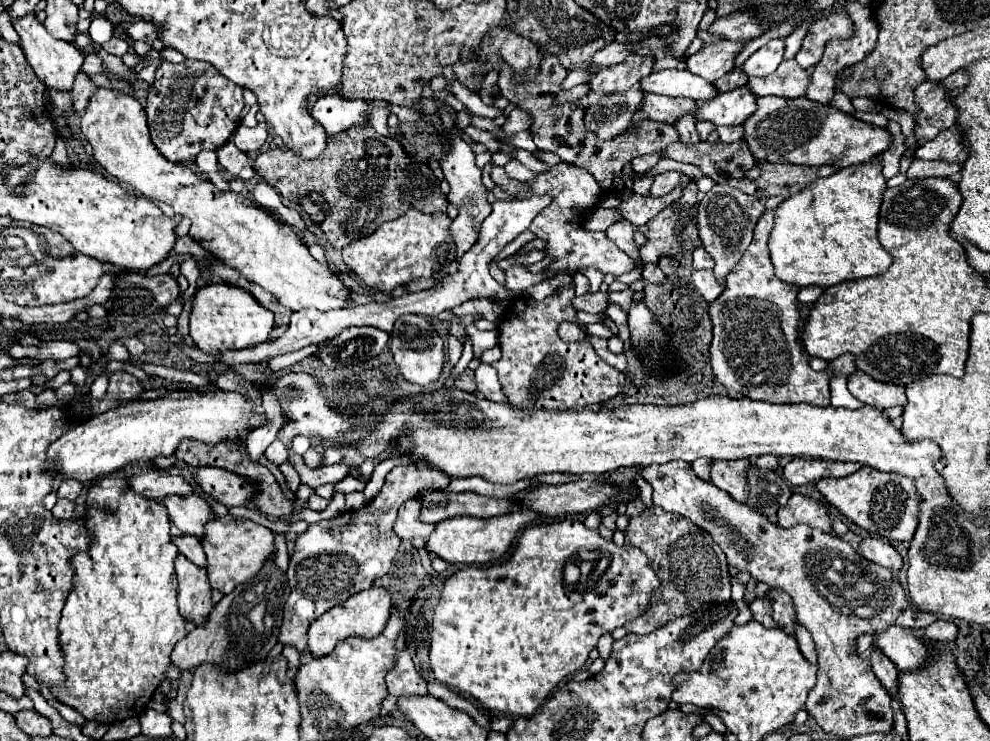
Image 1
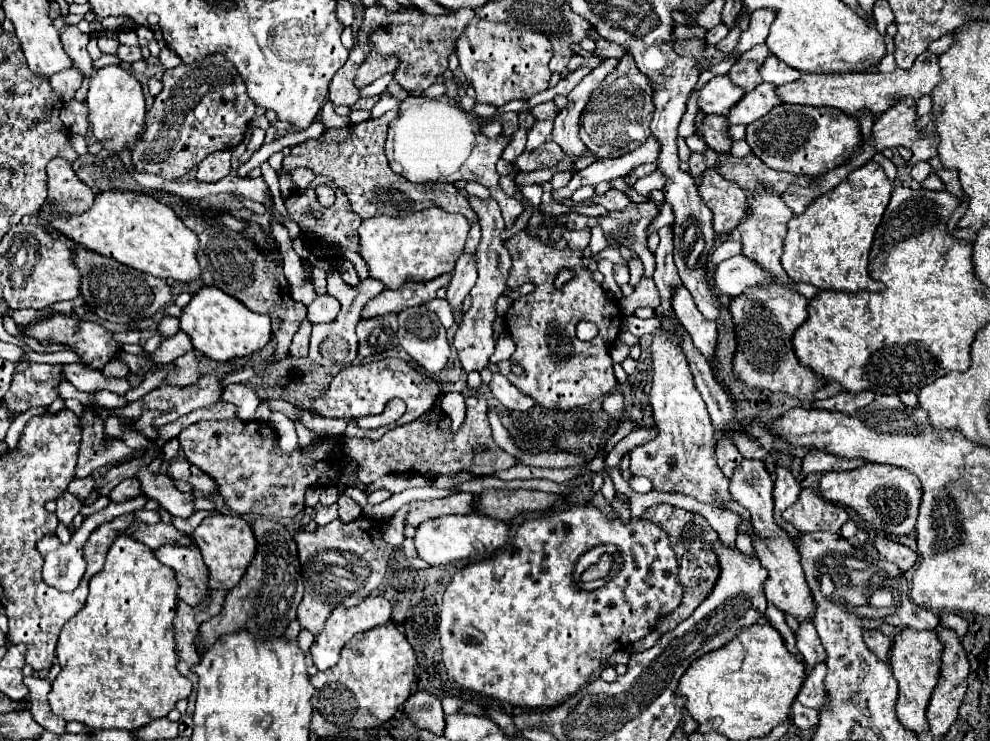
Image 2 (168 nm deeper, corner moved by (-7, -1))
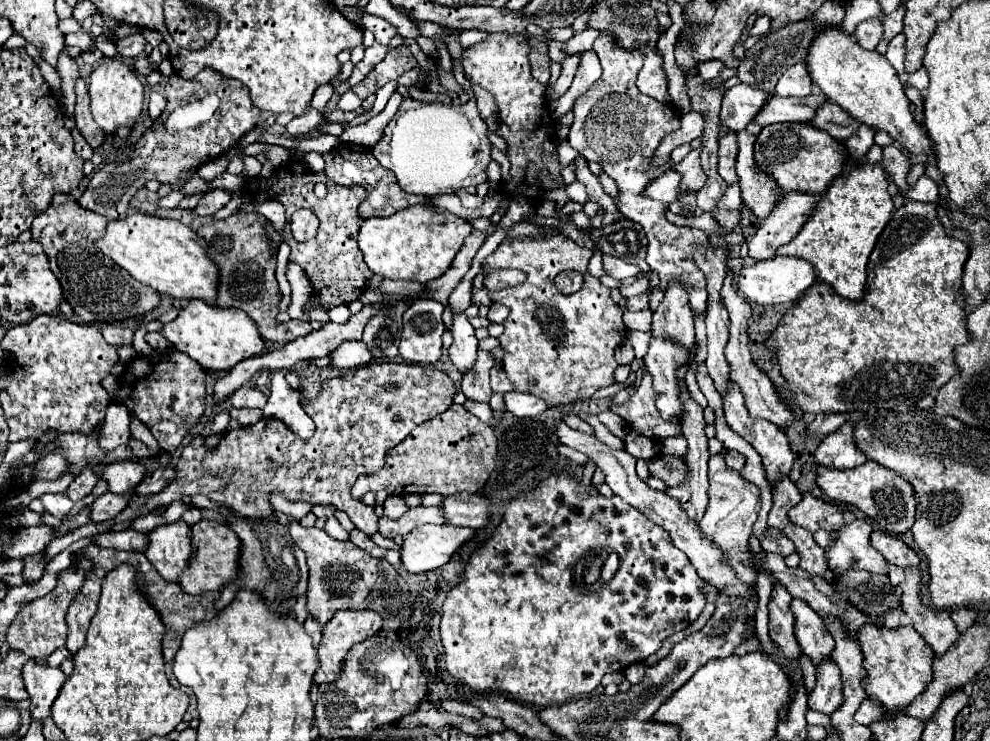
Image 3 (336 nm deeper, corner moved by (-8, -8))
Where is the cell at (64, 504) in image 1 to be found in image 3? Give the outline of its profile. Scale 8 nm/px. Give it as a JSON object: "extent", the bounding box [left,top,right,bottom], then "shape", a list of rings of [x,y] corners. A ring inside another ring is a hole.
{"extent":[39,493,75,519],"shape":[[[47,493],[47,495],[41,495],[39,499],[41,499],[45,511],[51,513],[53,517],[57,517],[57,519],[65,519],[69,515],[69,511],[73,509],[73,505],[75,505],[71,499],[67,499],[65,493],[57,493],[57,495]]]}

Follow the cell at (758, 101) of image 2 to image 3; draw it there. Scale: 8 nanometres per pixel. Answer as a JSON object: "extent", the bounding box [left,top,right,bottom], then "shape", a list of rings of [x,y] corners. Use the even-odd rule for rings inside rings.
{"extent":[755,87,827,127],"shape":[[[815,87],[811,95],[807,97],[779,97],[771,95],[767,101],[767,107],[755,115],[755,123],[765,127],[771,123],[783,123],[783,121],[811,121],[815,115],[815,109],[825,101],[827,97]]]}

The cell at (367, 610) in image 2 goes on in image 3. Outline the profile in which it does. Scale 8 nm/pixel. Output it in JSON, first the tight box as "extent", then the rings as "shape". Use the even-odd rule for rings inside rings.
{"extent":[315,609,383,683],"shape":[[[361,609],[361,611],[337,611],[331,621],[327,621],[327,625],[323,627],[323,639],[319,645],[319,669],[315,671],[315,683],[333,683],[339,679],[341,673],[341,665],[345,655],[349,653],[351,645],[363,639],[373,637],[375,633],[379,633],[383,627],[383,617],[377,611],[371,609]]]}

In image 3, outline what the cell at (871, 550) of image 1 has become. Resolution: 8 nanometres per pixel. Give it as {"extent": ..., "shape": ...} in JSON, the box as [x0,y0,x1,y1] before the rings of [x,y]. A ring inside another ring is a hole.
{"extent":[871,531,919,567],"shape":[[[875,531],[871,535],[871,543],[879,549],[879,553],[887,559],[887,563],[891,565],[897,565],[897,567],[917,567],[919,565],[919,557],[917,553],[907,547],[903,541],[887,535],[887,533],[881,533],[881,531]]]}

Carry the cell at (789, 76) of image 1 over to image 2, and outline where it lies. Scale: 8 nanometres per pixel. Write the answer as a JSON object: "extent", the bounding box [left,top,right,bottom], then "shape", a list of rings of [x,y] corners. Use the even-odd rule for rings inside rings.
{"extent":[778,52,938,118],"shape":[[[924,52],[918,56],[912,68],[908,70],[894,70],[892,74],[804,74],[794,84],[778,86],[778,96],[786,104],[802,104],[802,106],[814,106],[814,108],[838,108],[840,112],[858,118],[862,110],[868,110],[870,116],[878,116],[892,108],[896,102],[902,102],[904,98],[920,98],[924,94],[930,94],[932,88],[938,84],[938,56]]]}

